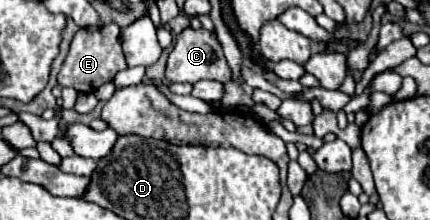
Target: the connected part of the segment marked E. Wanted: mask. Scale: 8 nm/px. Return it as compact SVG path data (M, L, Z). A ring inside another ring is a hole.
M111 22L111 24L103 24L99 28L99 34L91 34L91 32L93 32L91 28L79 28L79 32L73 36L69 44L69 52L57 74L61 86L75 88L77 92L95 92L101 84L111 82L117 72L127 68L127 60L119 44L119 26Z

